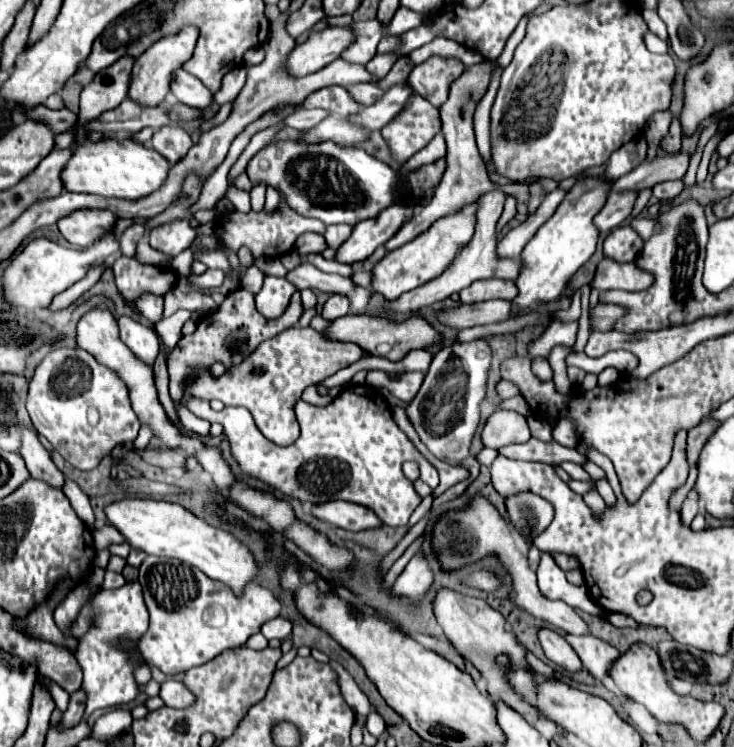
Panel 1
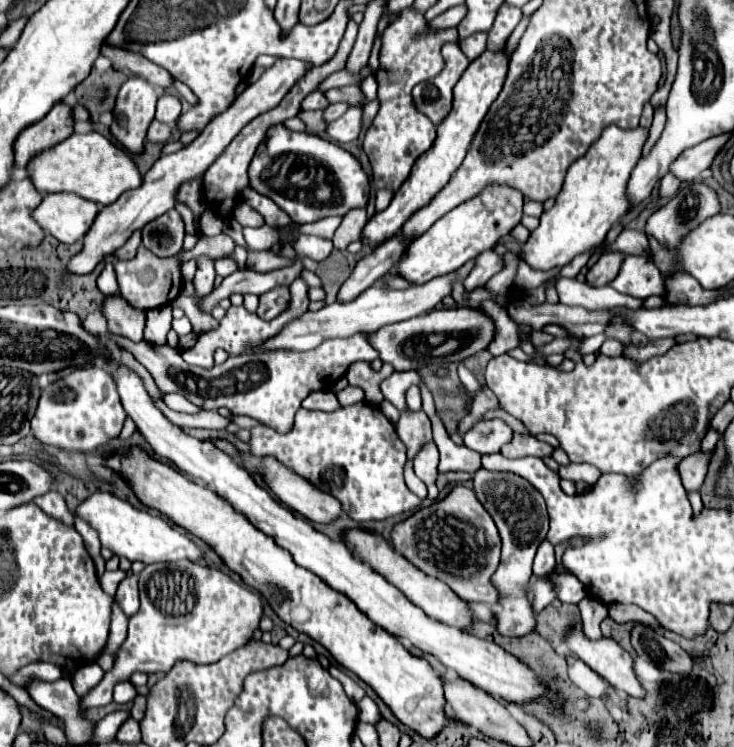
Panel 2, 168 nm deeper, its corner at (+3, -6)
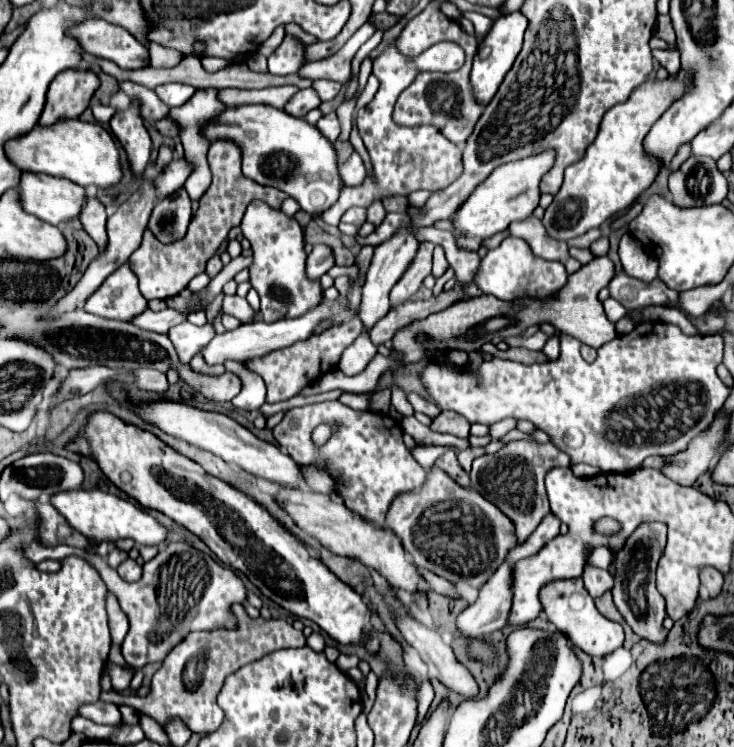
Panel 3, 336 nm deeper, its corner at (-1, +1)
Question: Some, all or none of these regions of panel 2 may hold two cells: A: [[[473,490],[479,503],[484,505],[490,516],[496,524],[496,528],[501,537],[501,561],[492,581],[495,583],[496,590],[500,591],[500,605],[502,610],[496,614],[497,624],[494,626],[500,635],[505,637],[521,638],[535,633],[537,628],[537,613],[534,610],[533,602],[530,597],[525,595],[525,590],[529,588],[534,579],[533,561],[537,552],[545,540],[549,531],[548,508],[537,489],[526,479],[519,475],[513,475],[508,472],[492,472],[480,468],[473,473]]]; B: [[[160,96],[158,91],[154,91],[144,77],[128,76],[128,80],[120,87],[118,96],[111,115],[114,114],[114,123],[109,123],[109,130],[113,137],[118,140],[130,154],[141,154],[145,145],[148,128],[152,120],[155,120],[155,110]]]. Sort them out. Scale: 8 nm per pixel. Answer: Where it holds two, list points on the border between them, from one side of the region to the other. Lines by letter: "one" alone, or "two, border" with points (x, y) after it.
A: one
B: one

